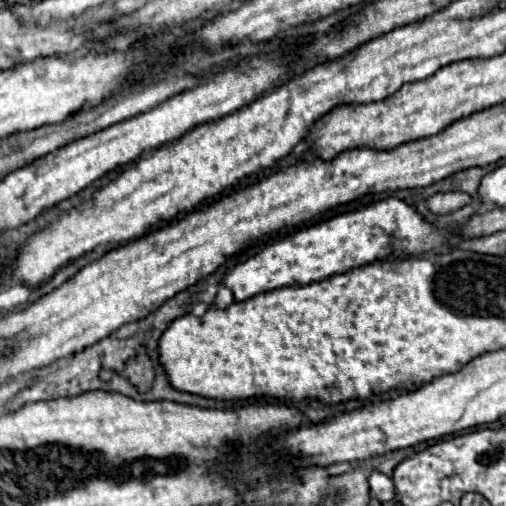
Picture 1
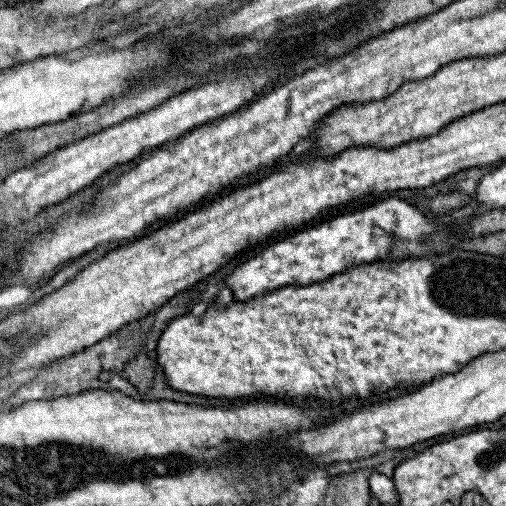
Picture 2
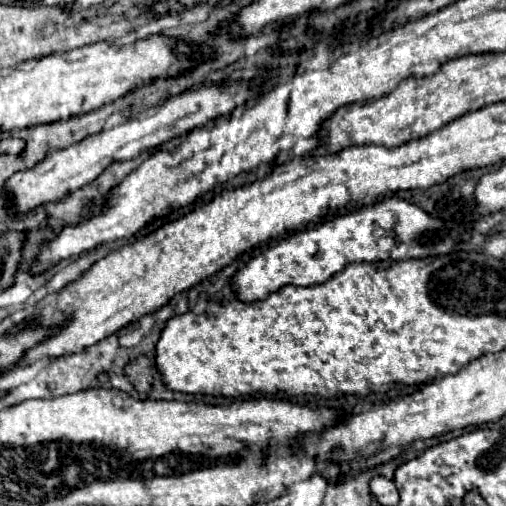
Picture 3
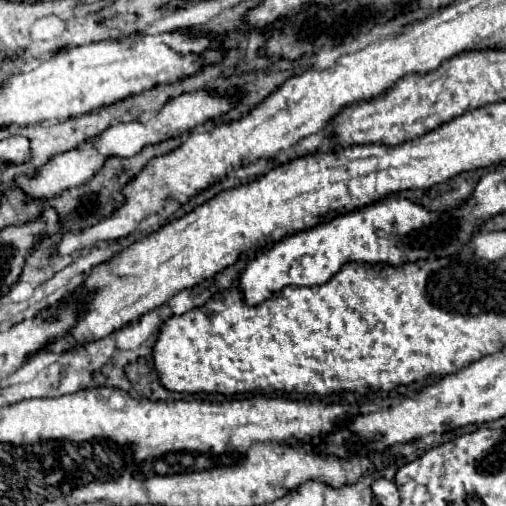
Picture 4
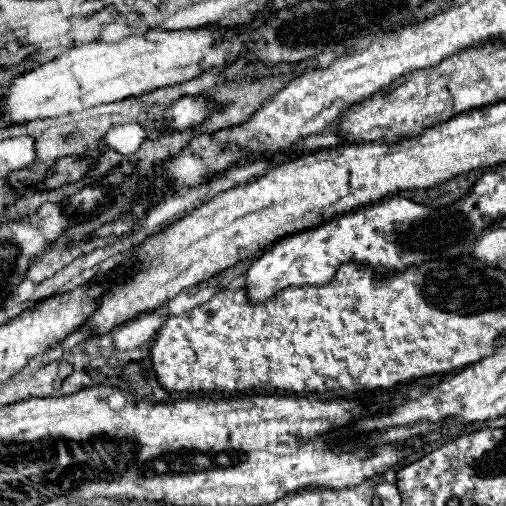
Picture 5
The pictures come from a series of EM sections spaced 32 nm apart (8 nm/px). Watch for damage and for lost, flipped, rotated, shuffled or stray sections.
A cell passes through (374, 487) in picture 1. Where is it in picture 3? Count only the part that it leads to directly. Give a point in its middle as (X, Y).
(383, 488)

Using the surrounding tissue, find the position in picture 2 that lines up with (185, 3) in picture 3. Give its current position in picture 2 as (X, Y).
(185, 3)

